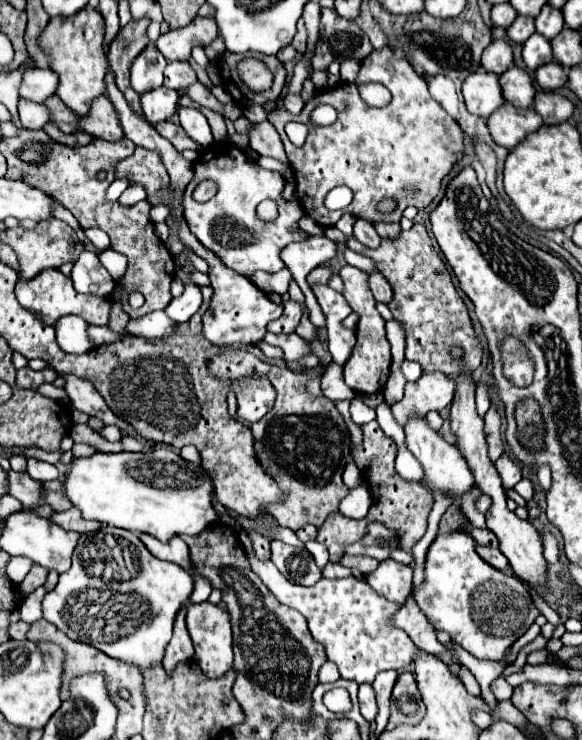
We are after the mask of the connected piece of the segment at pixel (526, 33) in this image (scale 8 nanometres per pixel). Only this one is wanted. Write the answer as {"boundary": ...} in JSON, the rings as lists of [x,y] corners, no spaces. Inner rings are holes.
{"boundary":[[[517,16],[517,20],[507,28],[507,38],[523,44],[535,32],[535,20],[531,16]]]}

